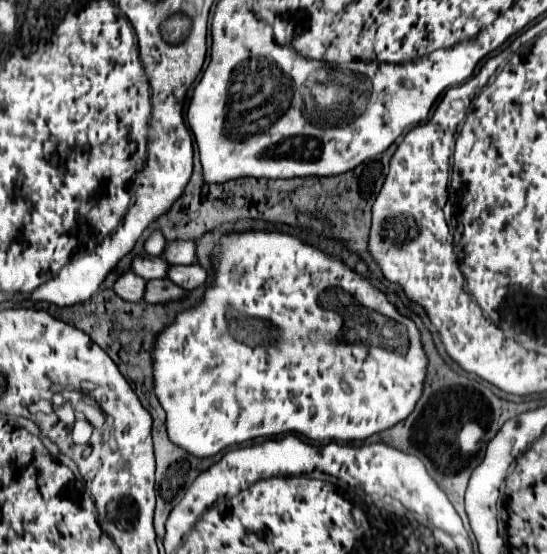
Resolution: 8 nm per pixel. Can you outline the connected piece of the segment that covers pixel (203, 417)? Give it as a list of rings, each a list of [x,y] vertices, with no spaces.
[[[276,230],[242,232],[242,234],[224,236],[220,240],[220,244],[214,250],[214,274],[216,280],[206,290],[204,300],[196,308],[178,314],[176,322],[168,326],[168,330],[164,330],[164,334],[156,340],[156,350],[154,350],[156,396],[160,398],[160,404],[166,410],[166,426],[172,442],[184,446],[184,450],[202,458],[214,456],[226,446],[242,444],[258,436],[270,438],[280,434],[300,434],[310,440],[350,442],[350,440],[364,440],[376,432],[382,432],[388,426],[394,426],[396,422],[404,420],[412,412],[416,398],[420,398],[422,394],[424,378],[426,378],[426,354],[420,344],[420,332],[410,318],[398,314],[396,306],[390,304],[380,290],[372,288],[366,278],[346,268],[338,258],[332,258],[322,250],[306,246],[294,236]]]

